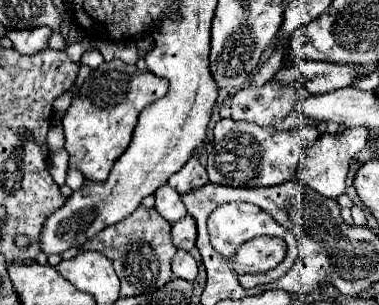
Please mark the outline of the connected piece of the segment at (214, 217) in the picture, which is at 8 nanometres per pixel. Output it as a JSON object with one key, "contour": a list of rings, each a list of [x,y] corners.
{"contour":[[[227,203],[227,205],[217,207],[209,215],[209,235],[211,235],[211,245],[219,253],[233,253],[235,247],[239,247],[248,240],[262,235],[281,237],[287,243],[287,255],[285,255],[285,259],[275,269],[271,269],[267,273],[261,273],[261,275],[243,275],[243,277],[239,277],[241,287],[245,287],[245,289],[257,287],[261,283],[271,283],[271,279],[279,279],[293,265],[293,261],[297,259],[297,251],[299,251],[299,245],[295,243],[295,237],[285,227],[275,223],[275,219],[271,219],[271,215],[267,215],[265,211],[261,211],[259,207],[255,207],[251,203]]]}

